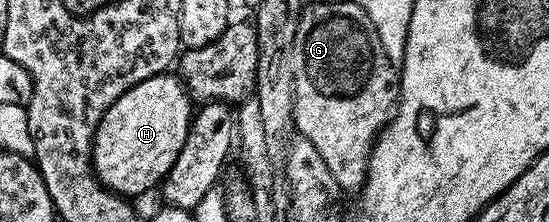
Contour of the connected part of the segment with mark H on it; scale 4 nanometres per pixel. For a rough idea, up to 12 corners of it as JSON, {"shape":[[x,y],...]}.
{"shape":[[168,72],[106,108],[92,169],[121,196],[159,187],[194,102]]}

